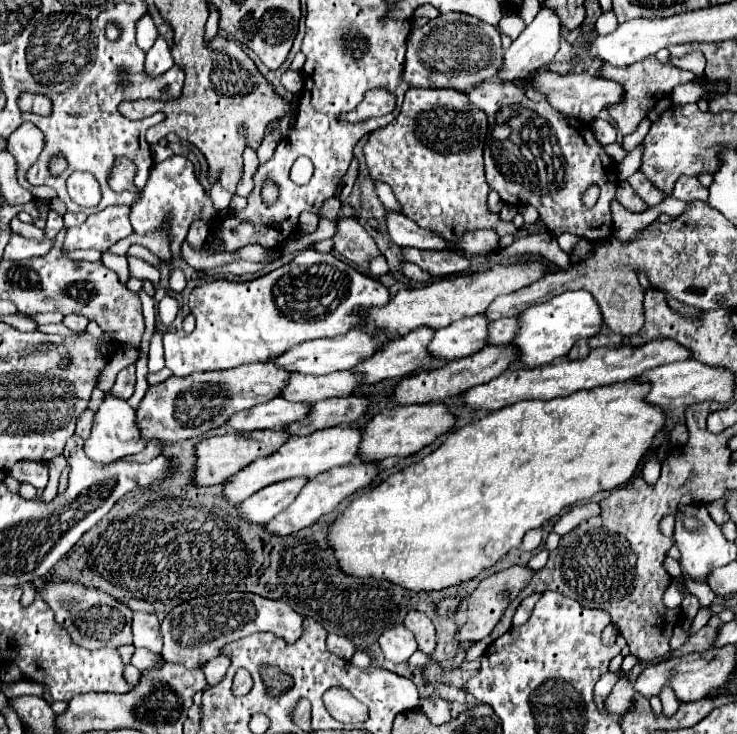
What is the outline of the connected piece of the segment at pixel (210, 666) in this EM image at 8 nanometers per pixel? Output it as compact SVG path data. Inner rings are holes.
M221 655L221 657L211 659L211 661L203 667L203 673L205 673L205 677L207 677L207 683L209 683L211 687L217 685L217 683L223 679L223 675L227 673L229 665L231 665L231 659L229 659L227 655Z

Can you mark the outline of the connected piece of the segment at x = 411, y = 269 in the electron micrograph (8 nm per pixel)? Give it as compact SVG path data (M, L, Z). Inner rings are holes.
M405 263L405 265L403 265L403 273L405 273L405 277L409 277L409 279L413 279L413 281L419 281L419 283L431 279L431 275L429 275L427 271L423 271L421 267L417 267L417 265L413 265L413 263Z

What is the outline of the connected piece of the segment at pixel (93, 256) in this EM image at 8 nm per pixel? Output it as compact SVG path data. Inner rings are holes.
M91 249L91 251L69 251L65 255L71 259L87 259L87 261L101 261L101 257L103 257L103 253L95 251L95 249Z

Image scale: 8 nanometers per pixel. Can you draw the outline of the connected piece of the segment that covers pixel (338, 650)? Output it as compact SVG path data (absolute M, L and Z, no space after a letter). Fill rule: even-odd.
M335 633L327 635L327 647L329 647L331 653L335 653L341 659L351 659L353 653L357 651L355 645L347 637L341 637L341 635L335 635Z

